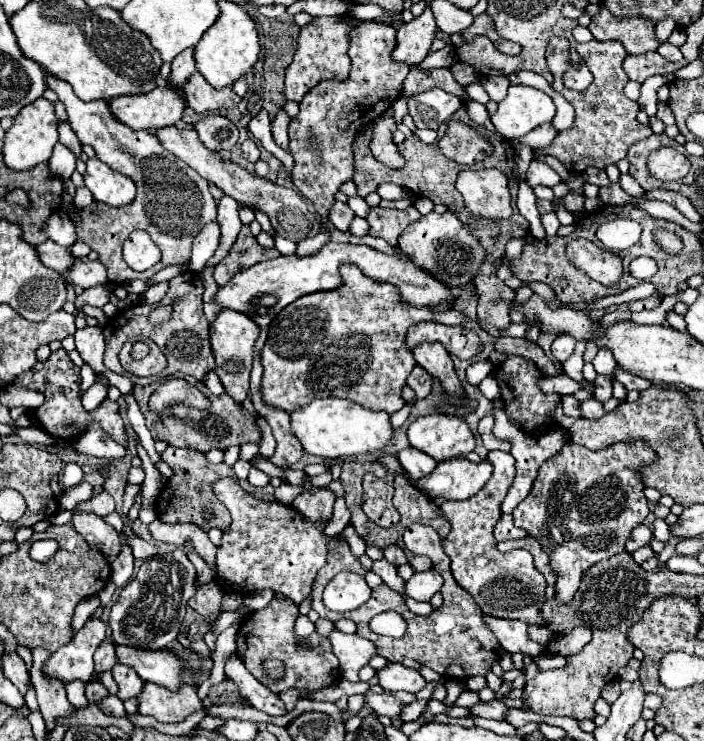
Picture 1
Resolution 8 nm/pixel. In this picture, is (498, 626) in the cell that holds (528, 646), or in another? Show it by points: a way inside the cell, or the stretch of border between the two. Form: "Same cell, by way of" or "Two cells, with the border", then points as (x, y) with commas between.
Same cell, by way of (513, 635)

